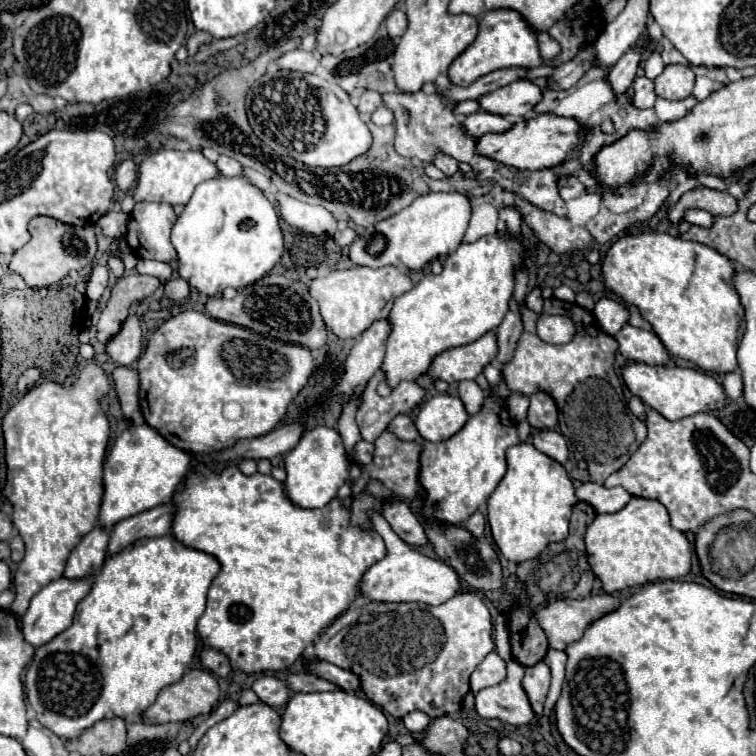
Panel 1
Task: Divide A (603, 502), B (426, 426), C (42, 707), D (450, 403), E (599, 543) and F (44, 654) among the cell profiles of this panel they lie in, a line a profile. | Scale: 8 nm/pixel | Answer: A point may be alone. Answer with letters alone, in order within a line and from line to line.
A
B D
C F
E

